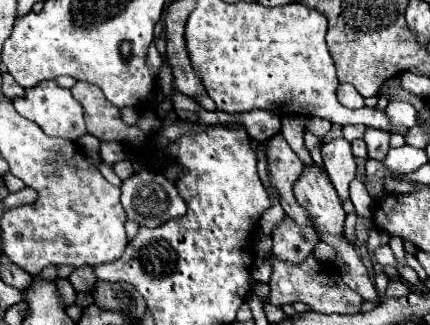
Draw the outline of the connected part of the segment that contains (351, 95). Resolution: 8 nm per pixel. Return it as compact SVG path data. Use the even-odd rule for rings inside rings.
M338 84L338 100L346 108L364 108L364 98L352 84Z

